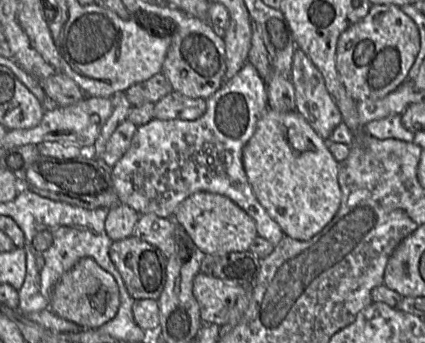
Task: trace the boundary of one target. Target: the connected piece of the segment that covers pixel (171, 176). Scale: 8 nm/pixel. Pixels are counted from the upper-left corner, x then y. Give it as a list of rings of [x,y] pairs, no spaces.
[[[247,61],[233,78],[225,80],[207,99],[207,109],[200,118],[193,121],[153,118],[147,124],[137,126],[128,150],[111,168],[119,203],[130,206],[140,215],[172,218],[178,205],[190,195],[200,191],[220,194],[231,199],[255,221],[258,236],[276,246],[285,235],[255,196],[242,162],[243,147],[254,134],[257,122],[267,108],[266,83]]]

